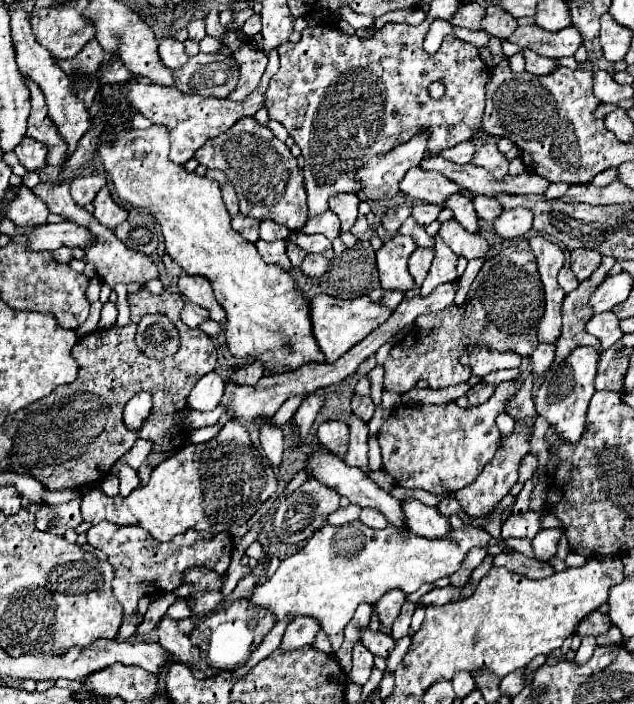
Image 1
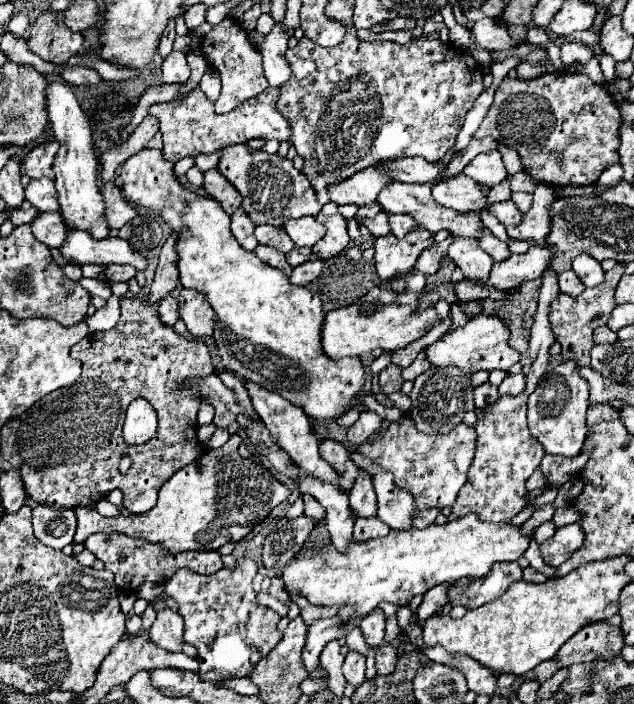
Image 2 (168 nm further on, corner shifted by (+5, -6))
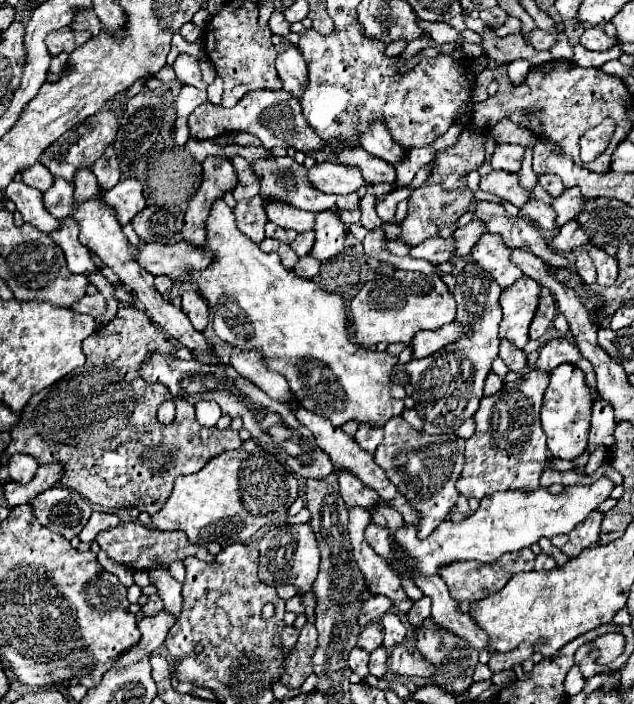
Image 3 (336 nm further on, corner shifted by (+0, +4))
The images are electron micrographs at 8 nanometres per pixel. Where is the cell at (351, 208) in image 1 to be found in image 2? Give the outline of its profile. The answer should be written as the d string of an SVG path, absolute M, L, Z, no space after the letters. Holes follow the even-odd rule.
M327 202L317 214L317 220L325 224L327 234L321 242L313 246L313 254L321 258L331 258L341 254L349 246L351 238L347 234L347 220L339 214L339 206L335 202Z

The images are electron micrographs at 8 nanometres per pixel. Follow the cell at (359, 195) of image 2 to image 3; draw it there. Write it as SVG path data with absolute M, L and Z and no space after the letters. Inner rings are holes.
M330 162L314 164L308 170L308 180L324 194L338 194L338 196L356 192L364 184L362 172L358 168L330 164Z

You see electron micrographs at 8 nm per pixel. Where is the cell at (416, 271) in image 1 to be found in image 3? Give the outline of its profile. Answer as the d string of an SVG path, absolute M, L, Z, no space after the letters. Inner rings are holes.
M472 220L470 224L462 226L460 230L456 230L454 240L456 240L456 256L466 258L472 252L472 246L478 242L480 234L484 234L484 224L480 220Z

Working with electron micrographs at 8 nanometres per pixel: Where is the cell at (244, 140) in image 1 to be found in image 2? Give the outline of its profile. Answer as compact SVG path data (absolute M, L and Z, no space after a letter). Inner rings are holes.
M231 144L217 150L217 154L219 174L223 174L243 196L243 210L251 216L253 224L283 226L291 218L317 216L321 210L307 176L295 170L291 160L281 158L279 154L267 154L261 148L251 150L247 144Z

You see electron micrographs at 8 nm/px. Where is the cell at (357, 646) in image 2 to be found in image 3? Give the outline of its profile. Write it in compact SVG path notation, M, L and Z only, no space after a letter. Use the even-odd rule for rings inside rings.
M378 648L370 654L370 674L374 674L376 678L384 678L388 672L388 656L390 652L386 648Z

